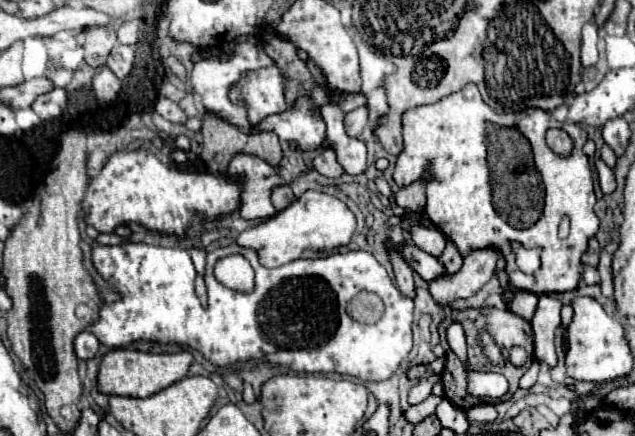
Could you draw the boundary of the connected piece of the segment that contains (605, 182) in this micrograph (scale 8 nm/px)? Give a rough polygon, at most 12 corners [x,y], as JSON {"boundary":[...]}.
{"boundary":[[602,159],[596,161],[602,193],[616,189],[612,169]]}

